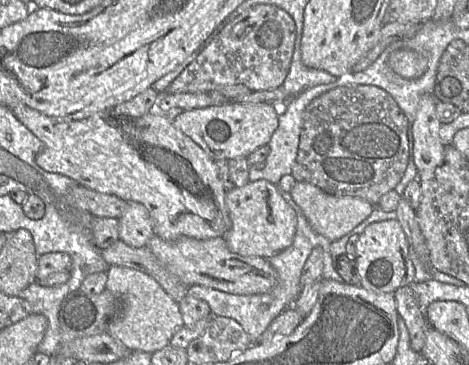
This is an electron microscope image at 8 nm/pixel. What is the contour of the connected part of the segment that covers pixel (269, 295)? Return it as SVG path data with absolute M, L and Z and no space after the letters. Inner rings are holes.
M296 231L292 244L280 253L268 258L268 262L276 271L278 281L269 292L254 295L236 295L209 287L192 285L187 294L208 303L213 317L229 317L237 321L255 343L270 323L285 309L294 305L301 291L301 274L307 258L313 249L310 241L299 231Z

